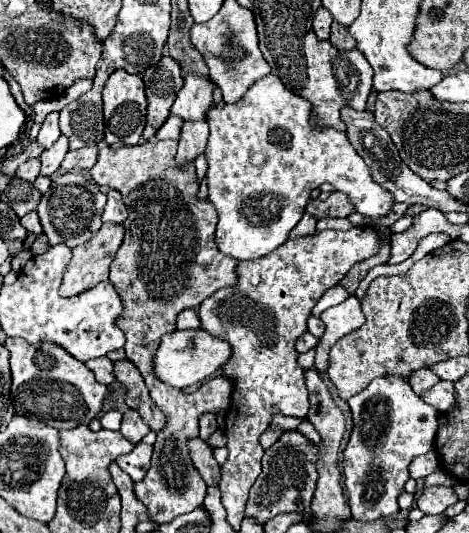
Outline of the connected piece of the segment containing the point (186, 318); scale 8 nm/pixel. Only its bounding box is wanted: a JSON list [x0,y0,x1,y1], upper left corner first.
[176,310,200,330]

